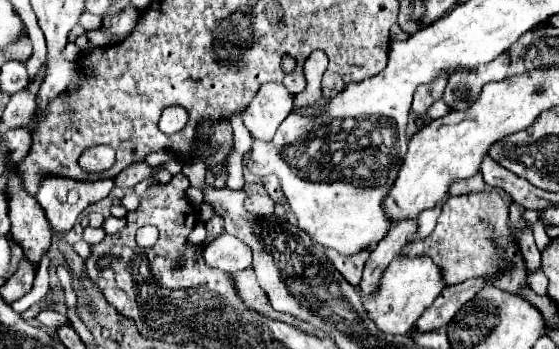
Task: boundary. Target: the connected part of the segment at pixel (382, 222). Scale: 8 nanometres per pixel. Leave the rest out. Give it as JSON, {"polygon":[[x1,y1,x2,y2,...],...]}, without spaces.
{"polygon":[[292,111,280,123,270,143,254,141,246,167,258,177,270,173,278,175,284,197,288,199,288,205,296,215,298,227,308,233,314,243,328,249,336,249,344,255,354,255,382,241,392,229,394,221,386,215,382,203,398,177,398,167,390,171,390,183,386,183,386,187,374,187,374,191,366,191,366,187,354,187,354,183,338,183,338,179,326,179,326,183,310,183,310,179,298,179,298,171,294,171,294,167,286,163,286,155,282,155,282,151,286,151,286,147,294,147,294,143,298,143,298,139,302,139,302,135,310,131,310,119,312,117,302,117,300,113]]}

